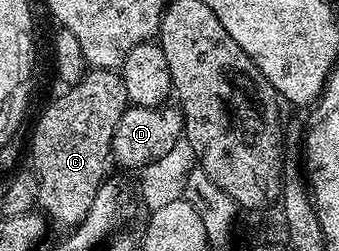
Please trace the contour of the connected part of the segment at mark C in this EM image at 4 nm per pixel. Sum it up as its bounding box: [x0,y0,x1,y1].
[32,67,130,229]

